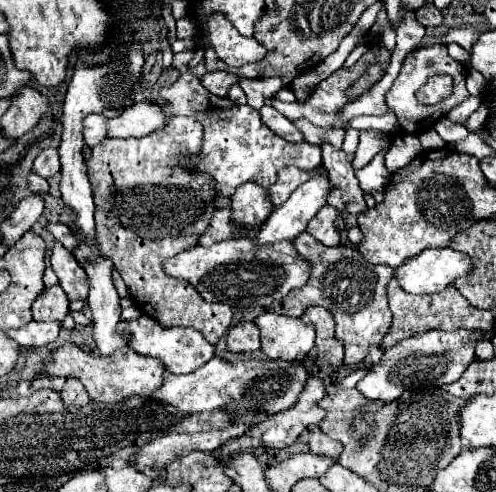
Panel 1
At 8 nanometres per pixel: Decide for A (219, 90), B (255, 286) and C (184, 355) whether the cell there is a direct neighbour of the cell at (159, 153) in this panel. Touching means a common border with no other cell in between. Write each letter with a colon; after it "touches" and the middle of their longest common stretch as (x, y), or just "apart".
A: apart
B: touches (188, 282)
C: touches (179, 326)

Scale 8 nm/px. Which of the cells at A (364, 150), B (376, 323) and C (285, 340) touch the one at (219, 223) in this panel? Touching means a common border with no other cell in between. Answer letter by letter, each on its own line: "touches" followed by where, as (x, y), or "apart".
A: apart
B: apart
C: apart

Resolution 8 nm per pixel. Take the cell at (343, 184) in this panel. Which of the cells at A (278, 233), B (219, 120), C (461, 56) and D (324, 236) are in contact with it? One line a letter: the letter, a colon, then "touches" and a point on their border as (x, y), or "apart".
A: touches (329, 184)
B: touches (321, 156)
C: apart
D: touches (333, 207)

